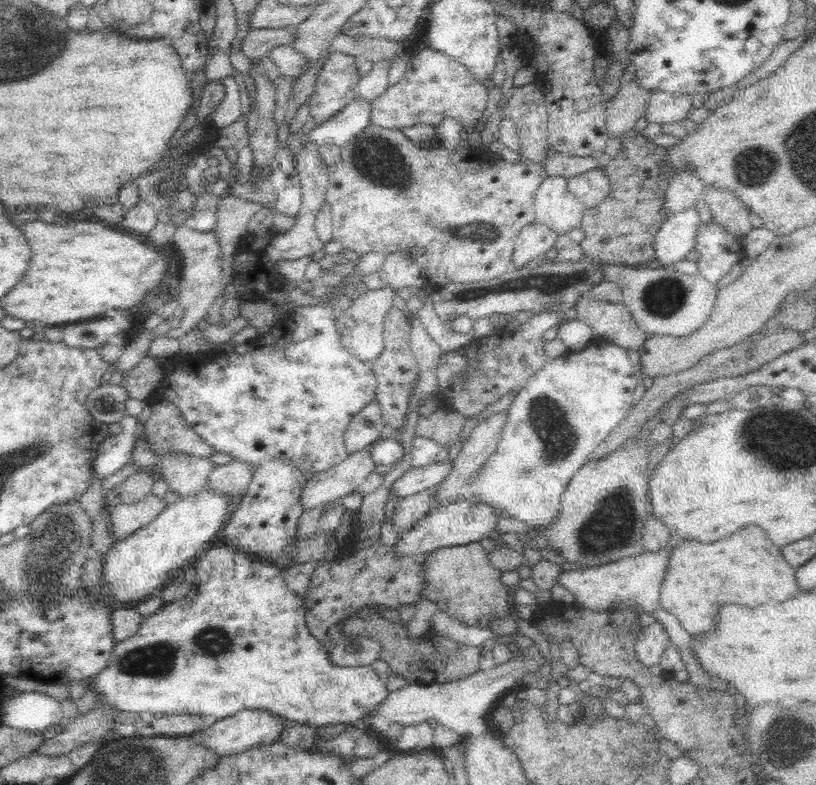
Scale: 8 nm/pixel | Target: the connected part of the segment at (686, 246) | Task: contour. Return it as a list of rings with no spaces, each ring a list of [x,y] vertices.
[[[696,207],[666,217],[658,229],[654,239],[655,259],[660,267],[672,267],[676,262],[685,259],[686,254],[695,250],[697,228],[700,224],[700,215]]]

